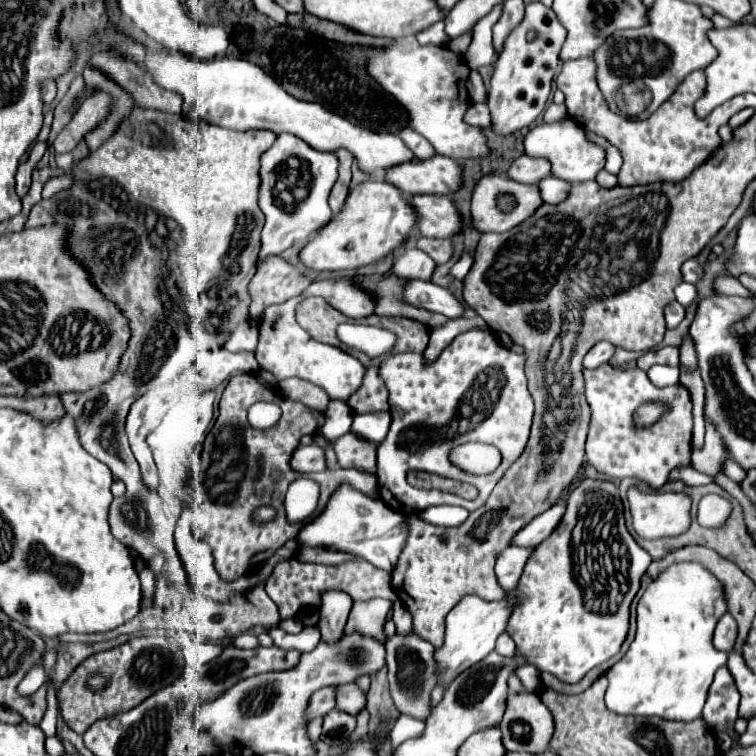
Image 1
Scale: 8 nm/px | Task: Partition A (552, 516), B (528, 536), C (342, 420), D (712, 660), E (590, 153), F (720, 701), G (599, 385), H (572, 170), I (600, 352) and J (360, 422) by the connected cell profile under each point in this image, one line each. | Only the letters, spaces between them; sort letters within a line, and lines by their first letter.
A B
C
D
E H
F
G
I
J

